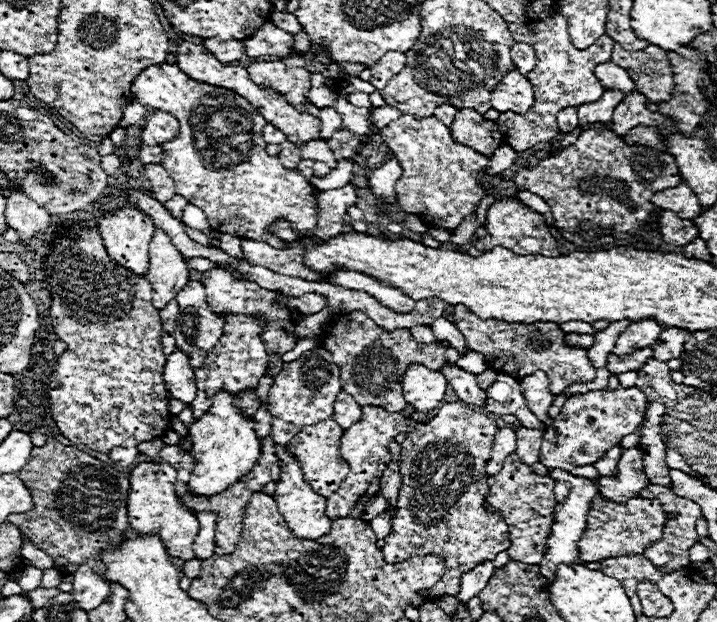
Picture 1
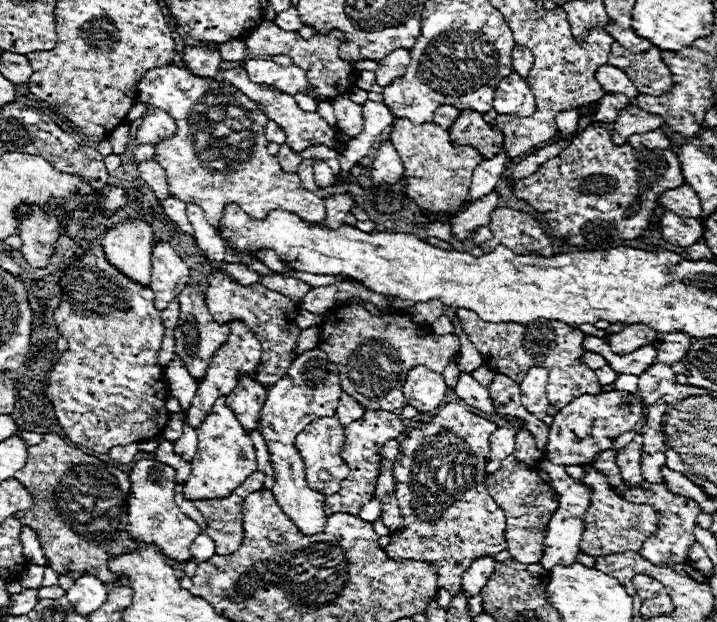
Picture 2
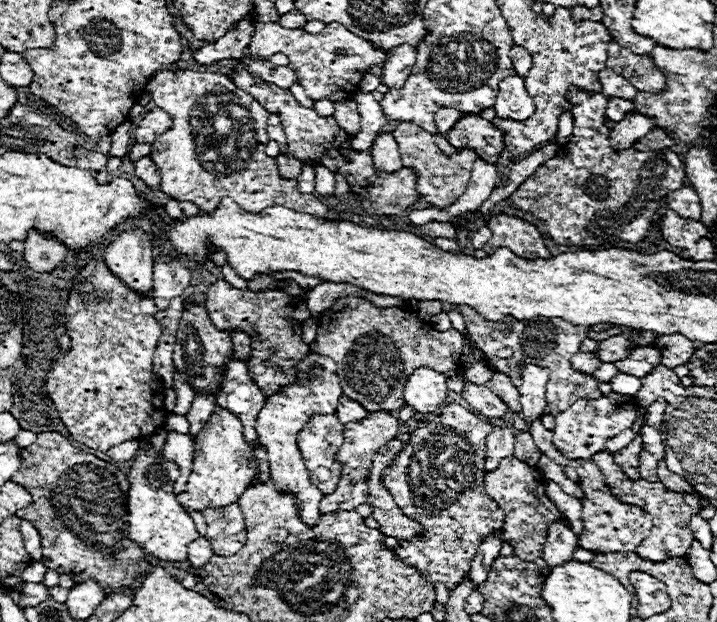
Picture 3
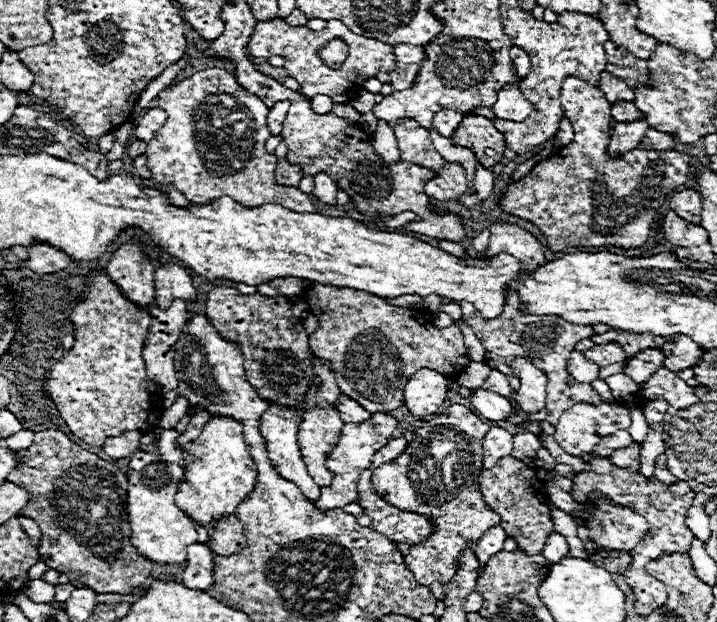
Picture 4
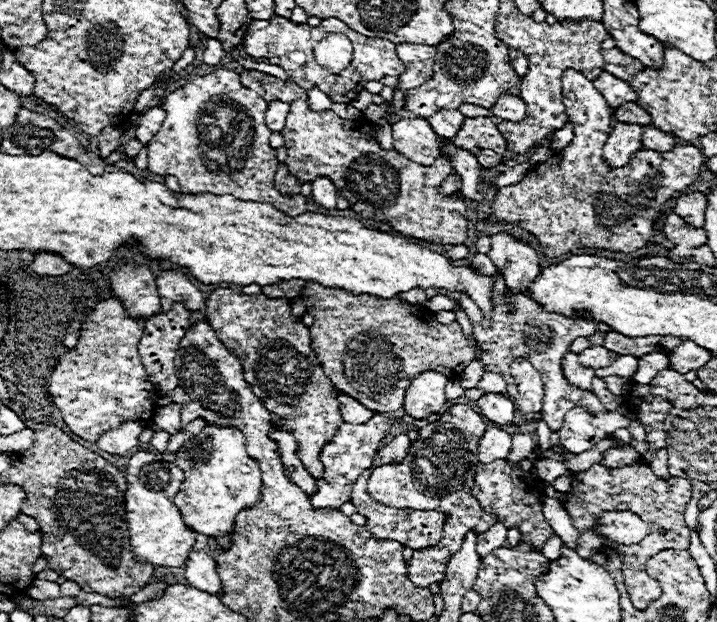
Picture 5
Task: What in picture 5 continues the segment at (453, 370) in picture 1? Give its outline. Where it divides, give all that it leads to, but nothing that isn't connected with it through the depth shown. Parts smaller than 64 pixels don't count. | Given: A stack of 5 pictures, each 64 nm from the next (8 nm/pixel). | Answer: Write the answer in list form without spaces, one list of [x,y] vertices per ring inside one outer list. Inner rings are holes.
[[[484,394],[476,400],[476,406],[480,408],[480,414],[486,416],[490,422],[496,424],[512,424],[514,420],[514,404],[502,394]]]

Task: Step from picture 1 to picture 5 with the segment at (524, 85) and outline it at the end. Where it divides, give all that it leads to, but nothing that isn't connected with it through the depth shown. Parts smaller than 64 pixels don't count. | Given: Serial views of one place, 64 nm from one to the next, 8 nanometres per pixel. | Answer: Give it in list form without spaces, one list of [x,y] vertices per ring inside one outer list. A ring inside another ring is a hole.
[[[502,94],[500,100],[492,106],[492,114],[502,120],[520,122],[526,118],[526,102],[514,94]]]

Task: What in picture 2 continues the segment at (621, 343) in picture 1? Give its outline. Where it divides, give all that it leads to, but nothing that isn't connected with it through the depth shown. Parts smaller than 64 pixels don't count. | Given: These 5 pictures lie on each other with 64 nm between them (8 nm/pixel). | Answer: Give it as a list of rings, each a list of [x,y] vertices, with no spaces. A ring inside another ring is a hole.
[[[632,324],[628,328],[624,328],[624,332],[612,336],[610,340],[610,350],[614,354],[630,354],[634,352],[636,348],[642,348],[642,346],[648,346],[652,344],[652,338],[654,338],[654,330],[648,328],[646,324]]]

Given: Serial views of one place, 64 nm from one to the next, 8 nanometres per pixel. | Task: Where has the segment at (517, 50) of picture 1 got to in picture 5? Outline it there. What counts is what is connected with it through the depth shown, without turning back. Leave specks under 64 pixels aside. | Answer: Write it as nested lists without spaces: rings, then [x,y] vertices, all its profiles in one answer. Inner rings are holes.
[[[510,50],[510,64],[516,68],[518,76],[524,76],[528,72],[528,66],[530,66],[528,58],[520,50]]]

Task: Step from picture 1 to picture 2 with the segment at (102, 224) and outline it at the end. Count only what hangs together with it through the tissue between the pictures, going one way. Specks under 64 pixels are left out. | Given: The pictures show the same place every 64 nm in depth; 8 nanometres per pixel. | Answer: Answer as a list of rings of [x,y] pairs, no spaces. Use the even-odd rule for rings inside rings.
[[[126,218],[112,224],[102,234],[102,248],[108,262],[128,278],[148,286],[152,264],[154,228],[140,218]]]

